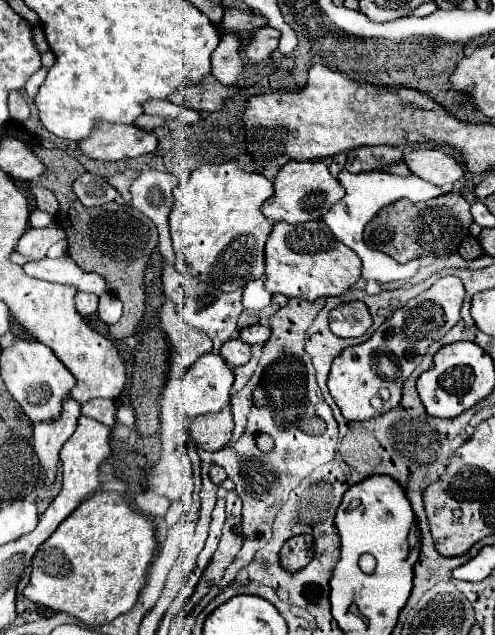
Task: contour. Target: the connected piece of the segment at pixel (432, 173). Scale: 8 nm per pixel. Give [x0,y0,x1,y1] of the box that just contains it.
[403,150,465,186]

